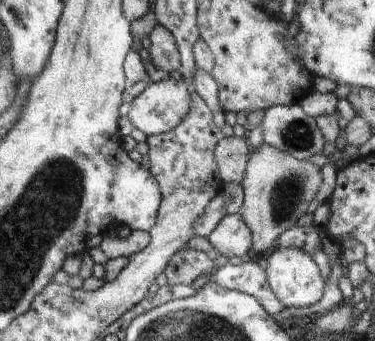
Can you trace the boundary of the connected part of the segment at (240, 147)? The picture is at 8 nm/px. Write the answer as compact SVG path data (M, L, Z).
M223 137L214 150L222 182L242 184L251 146L246 137Z

